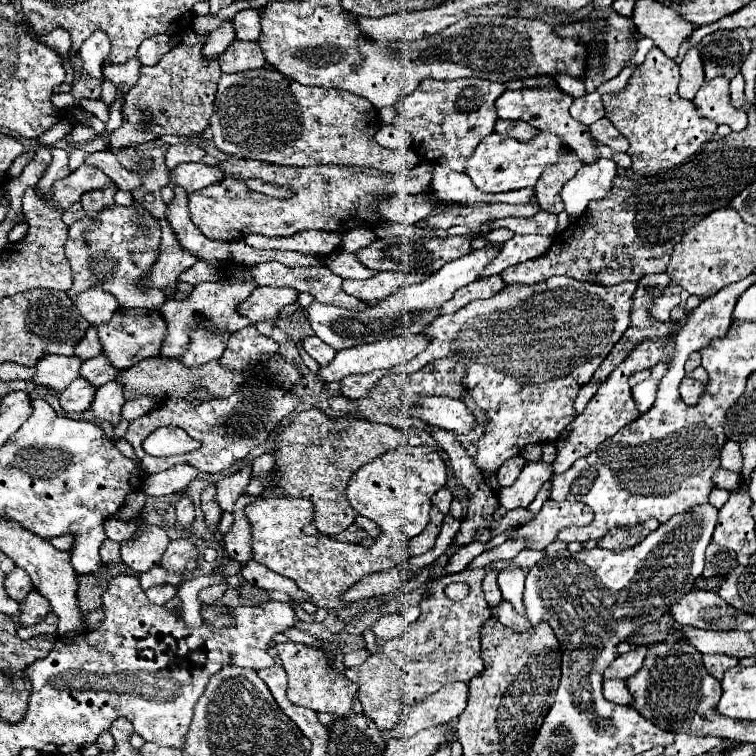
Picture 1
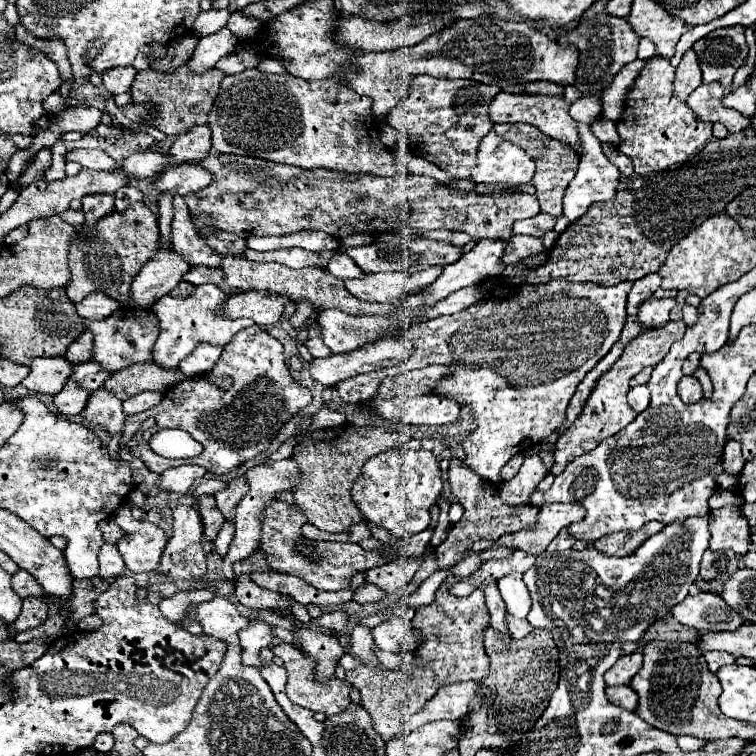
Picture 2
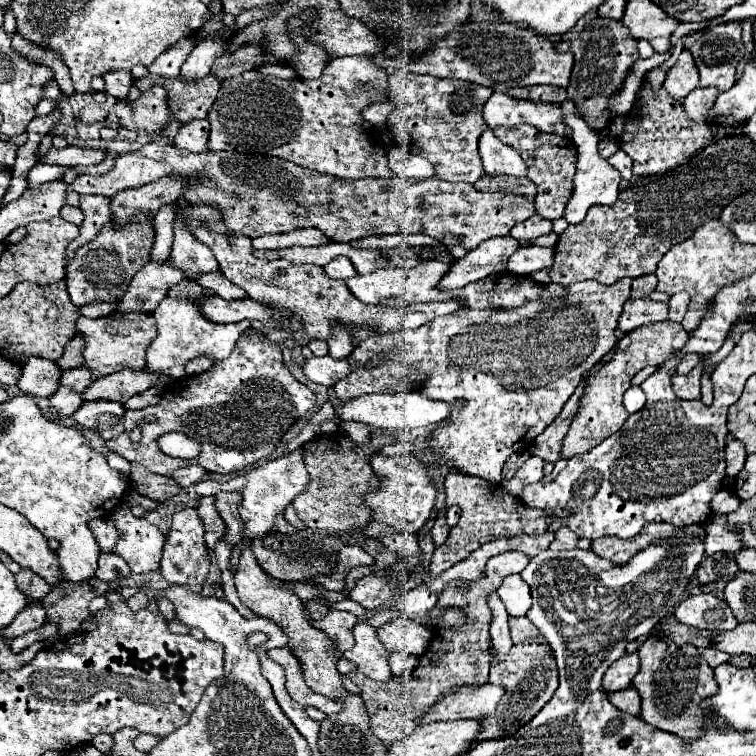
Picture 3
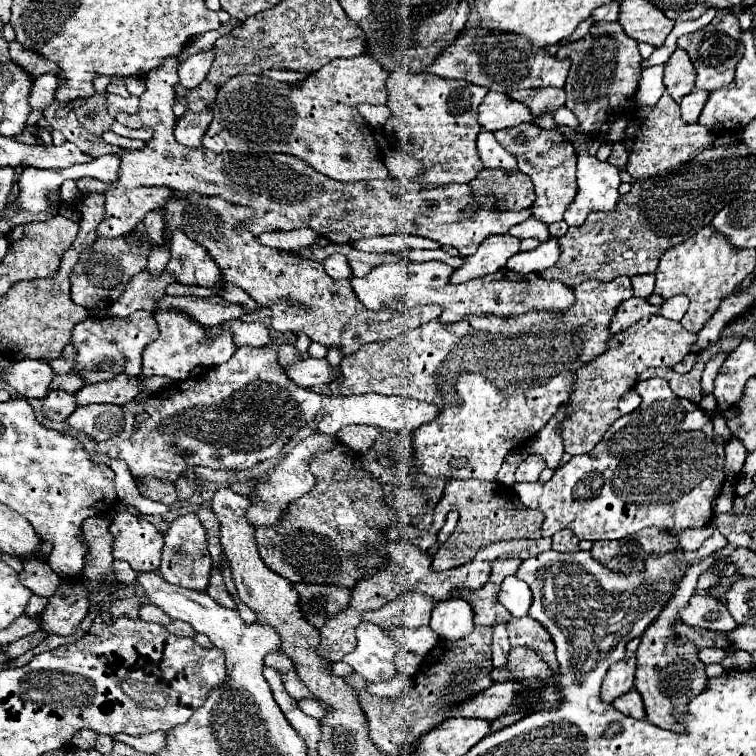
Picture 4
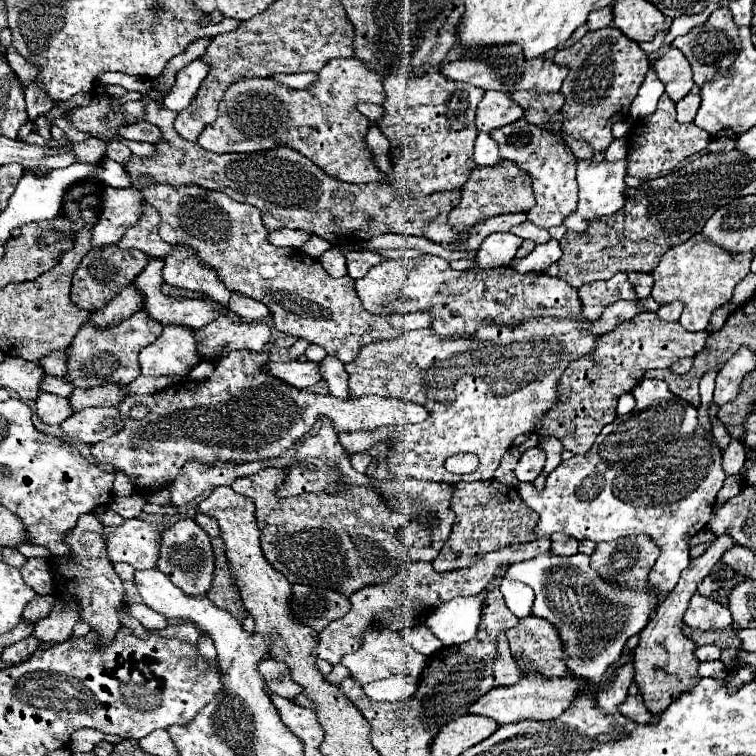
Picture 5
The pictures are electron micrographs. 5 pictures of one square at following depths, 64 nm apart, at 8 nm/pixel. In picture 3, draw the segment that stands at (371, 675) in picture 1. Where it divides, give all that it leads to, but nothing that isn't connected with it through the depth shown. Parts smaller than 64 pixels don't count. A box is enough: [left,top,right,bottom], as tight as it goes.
[348,552,530,746]

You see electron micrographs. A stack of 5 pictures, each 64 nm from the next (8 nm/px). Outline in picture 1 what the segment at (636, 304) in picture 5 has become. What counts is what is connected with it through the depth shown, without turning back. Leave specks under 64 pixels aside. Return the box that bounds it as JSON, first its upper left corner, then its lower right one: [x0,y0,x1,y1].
[650,294,680,322]

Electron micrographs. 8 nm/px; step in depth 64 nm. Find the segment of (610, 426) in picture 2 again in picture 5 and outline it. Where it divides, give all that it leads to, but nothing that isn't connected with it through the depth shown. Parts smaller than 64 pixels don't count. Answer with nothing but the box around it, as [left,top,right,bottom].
[536,312,708,454]

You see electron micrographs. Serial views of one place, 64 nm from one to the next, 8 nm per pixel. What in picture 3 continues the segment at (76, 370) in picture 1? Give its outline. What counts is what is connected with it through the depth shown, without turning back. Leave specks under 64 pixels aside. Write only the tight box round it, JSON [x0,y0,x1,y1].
[18,358,62,398]

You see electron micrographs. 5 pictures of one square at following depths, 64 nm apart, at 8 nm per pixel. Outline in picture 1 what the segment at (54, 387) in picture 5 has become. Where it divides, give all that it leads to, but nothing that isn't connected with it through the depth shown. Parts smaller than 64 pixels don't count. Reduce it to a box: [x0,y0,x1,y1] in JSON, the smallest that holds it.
[80,354,118,388]

